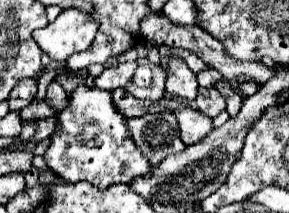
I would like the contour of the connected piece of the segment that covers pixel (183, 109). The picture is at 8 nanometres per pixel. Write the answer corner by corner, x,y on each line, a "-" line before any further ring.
161,98
161,108
171,110
177,116
179,130
181,130
181,140
185,144
197,144
209,132
213,132
213,118
205,116
203,112
197,112
189,104
177,104
177,100

